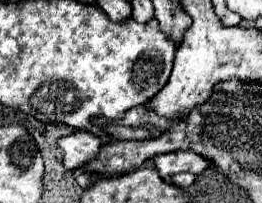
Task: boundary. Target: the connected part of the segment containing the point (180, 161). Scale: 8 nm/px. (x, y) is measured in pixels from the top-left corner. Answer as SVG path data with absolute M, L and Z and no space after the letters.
M176 151L176 153L166 153L166 155L156 155L152 161L162 179L172 177L176 173L198 175L210 165L210 161L206 161L204 157L200 157L192 151Z

